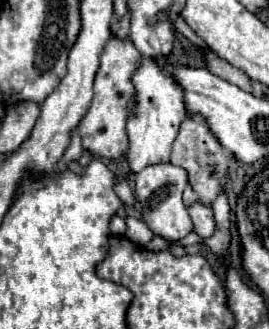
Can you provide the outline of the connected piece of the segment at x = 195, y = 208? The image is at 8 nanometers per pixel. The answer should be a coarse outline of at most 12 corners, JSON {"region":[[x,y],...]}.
{"region":[[193,204],[189,216],[193,232],[201,238],[209,238],[215,230],[211,208]]}

